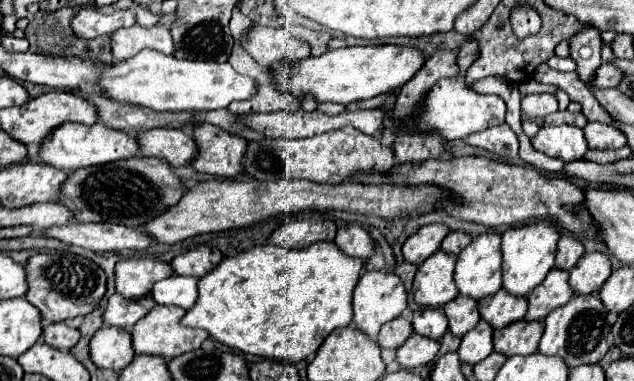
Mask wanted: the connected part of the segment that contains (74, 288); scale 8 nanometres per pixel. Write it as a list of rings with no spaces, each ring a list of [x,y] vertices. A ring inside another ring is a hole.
[[[62,252],[36,254],[28,260],[28,294],[26,298],[40,310],[44,322],[62,322],[74,316],[90,314],[106,294],[106,272],[92,260]]]

